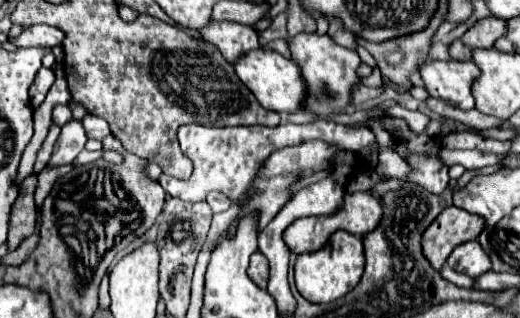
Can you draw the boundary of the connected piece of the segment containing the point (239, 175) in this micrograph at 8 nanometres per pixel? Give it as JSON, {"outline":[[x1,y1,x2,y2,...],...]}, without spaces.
{"outline":[[315,120,309,124,289,124,280,122,279,126,267,127,263,125,215,127,197,123,185,124,177,132,179,144,187,158,193,162,193,174,189,180,177,180,173,176,161,176,159,184,165,188,167,194,173,198,181,198,187,202,205,200,211,190,223,192,229,200,237,202,251,186,253,176,257,176,263,162,277,150,297,146,307,140,323,140,327,144,335,144,337,148,345,150,365,150,375,144,375,134,369,128,349,128,343,124,335,124,329,120]]}

